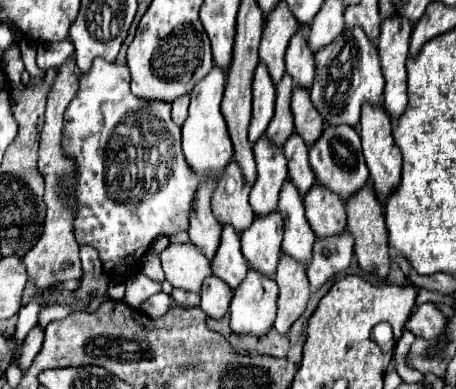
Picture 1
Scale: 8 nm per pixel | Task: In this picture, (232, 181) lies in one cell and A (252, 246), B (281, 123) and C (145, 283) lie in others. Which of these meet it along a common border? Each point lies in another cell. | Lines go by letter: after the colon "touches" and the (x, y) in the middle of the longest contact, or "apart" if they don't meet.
A: touches (248, 227)
B: apart
C: apart

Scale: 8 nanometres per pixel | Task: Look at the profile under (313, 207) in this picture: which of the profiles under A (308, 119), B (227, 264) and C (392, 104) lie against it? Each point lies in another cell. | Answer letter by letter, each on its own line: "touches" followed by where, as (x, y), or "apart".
A: apart
B: apart
C: apart

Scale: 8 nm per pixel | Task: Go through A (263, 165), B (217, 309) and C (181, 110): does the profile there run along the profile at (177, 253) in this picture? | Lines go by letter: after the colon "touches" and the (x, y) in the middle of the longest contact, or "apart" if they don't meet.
A: apart
B: touches (202, 282)
C: apart

